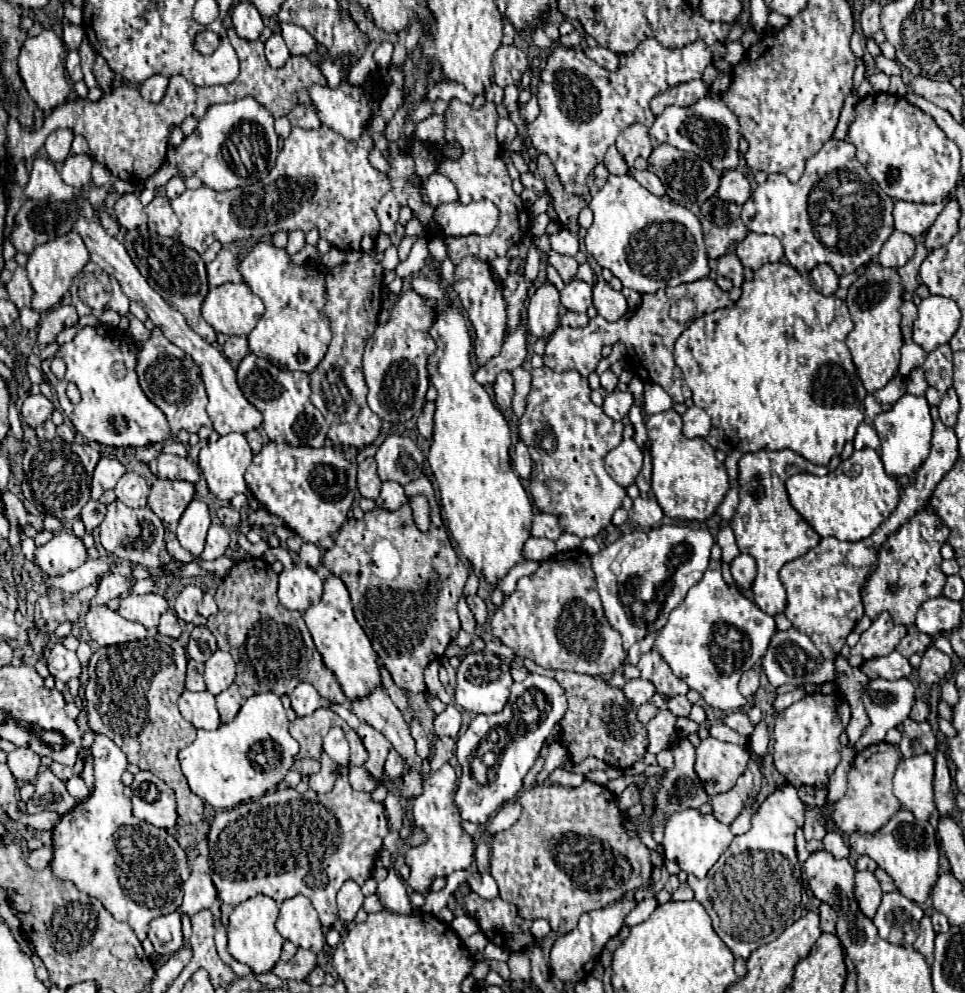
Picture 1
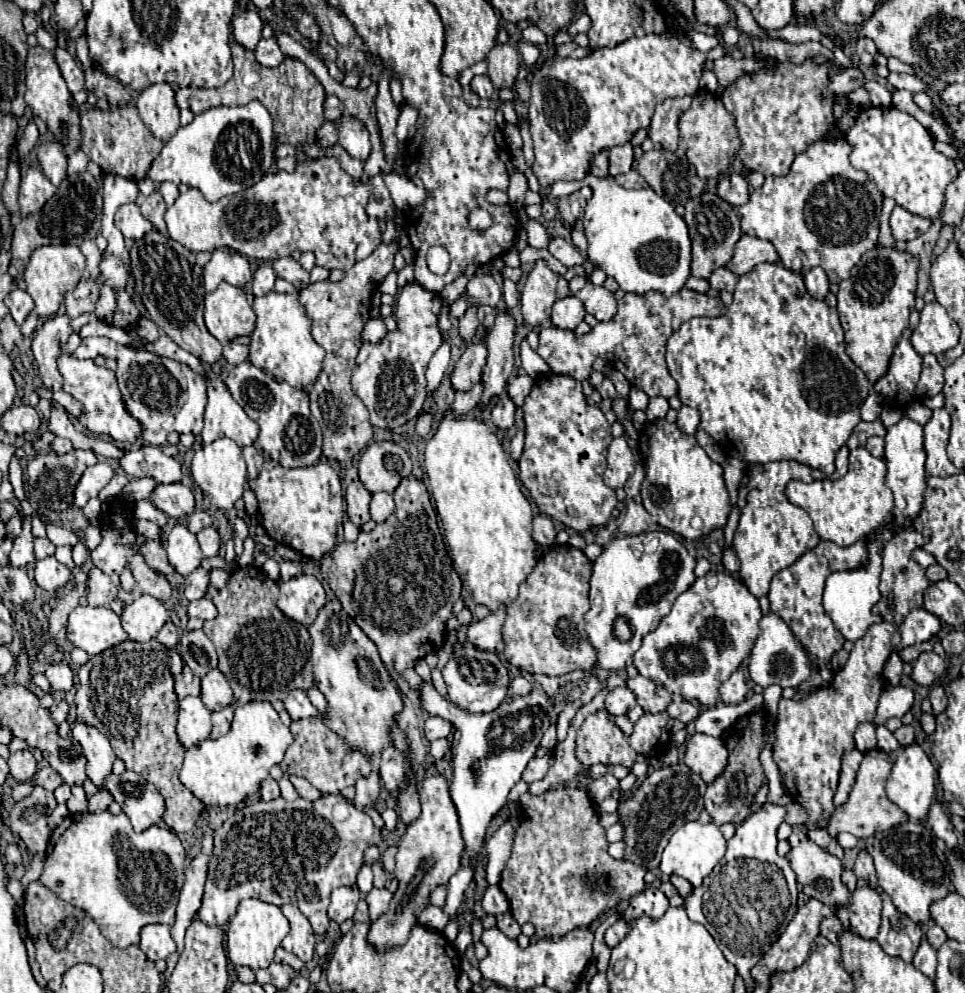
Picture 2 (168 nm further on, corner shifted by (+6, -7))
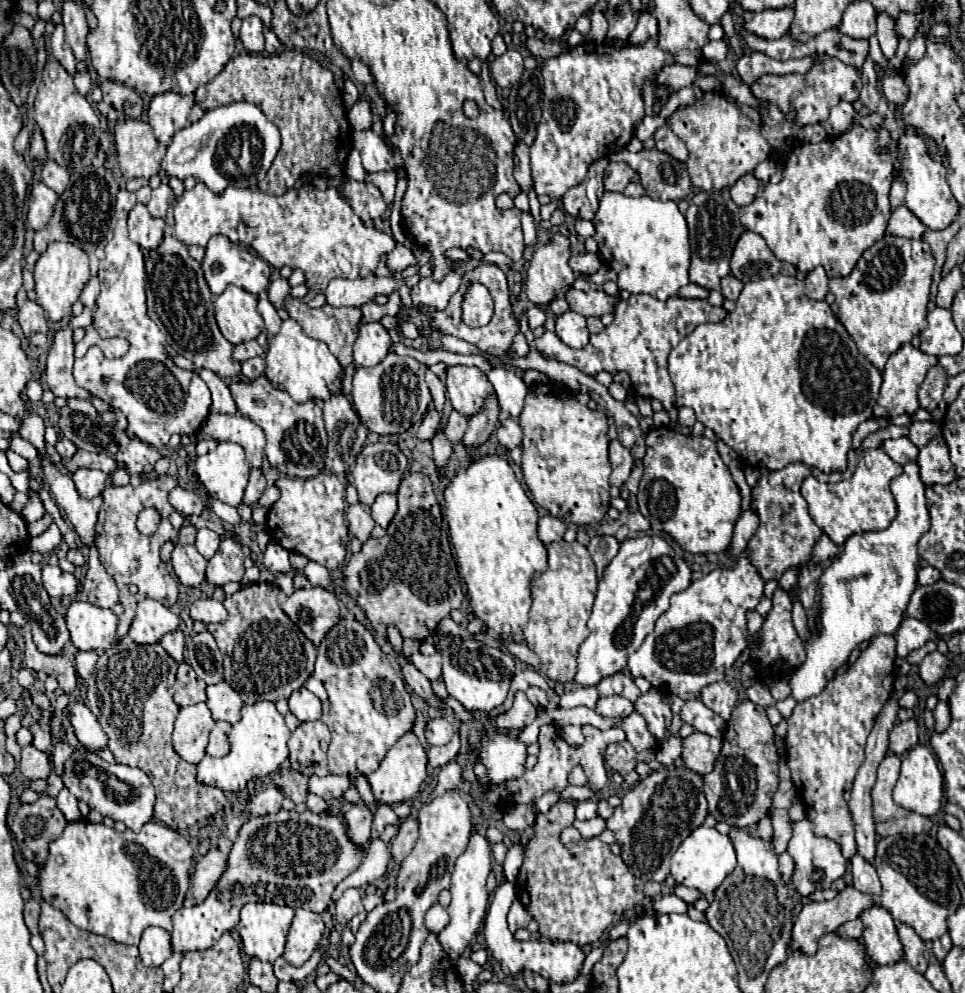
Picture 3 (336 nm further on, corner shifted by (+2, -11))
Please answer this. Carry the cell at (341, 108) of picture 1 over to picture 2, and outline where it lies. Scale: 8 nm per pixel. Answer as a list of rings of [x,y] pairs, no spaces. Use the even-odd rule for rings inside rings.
[[[351,117],[351,119],[341,119],[339,125],[339,143],[343,145],[343,149],[359,161],[367,161],[367,155],[371,155],[371,141],[369,141],[369,131],[367,127]]]

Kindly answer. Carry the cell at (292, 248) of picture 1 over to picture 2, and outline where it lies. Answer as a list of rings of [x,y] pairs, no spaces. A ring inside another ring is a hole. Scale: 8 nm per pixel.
[[[281,257],[273,261],[273,271],[277,277],[289,281],[291,285],[295,285],[297,289],[303,289],[309,285],[309,273],[291,257]]]

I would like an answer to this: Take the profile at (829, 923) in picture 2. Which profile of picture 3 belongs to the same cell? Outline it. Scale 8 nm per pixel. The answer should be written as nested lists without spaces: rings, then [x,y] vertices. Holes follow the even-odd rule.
[[[855,919],[855,921],[843,923],[837,929],[837,935],[843,937],[843,939],[859,939],[861,937],[861,931],[863,931],[863,923],[861,923],[861,919]]]

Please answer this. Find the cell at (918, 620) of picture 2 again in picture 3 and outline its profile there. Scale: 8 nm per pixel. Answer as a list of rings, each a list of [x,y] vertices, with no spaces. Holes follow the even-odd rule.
[[[905,617],[895,633],[897,657],[907,657],[911,651],[925,645],[931,637],[933,637],[933,631],[929,629],[927,623],[913,617]]]

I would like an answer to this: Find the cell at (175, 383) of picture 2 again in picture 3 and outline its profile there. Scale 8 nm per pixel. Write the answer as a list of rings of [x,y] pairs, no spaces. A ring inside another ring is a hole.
[[[121,187],[113,208],[117,227],[113,239],[105,247],[105,259],[99,261],[101,295],[93,313],[93,325],[99,331],[99,337],[123,337],[129,341],[129,351],[119,359],[107,359],[99,347],[89,347],[81,359],[75,359],[73,377],[77,385],[125,413],[129,421],[127,433],[139,437],[143,443],[163,449],[173,433],[193,435],[199,431],[211,409],[211,393],[199,375],[177,367],[169,359],[163,333],[147,315],[143,253],[139,245],[131,243],[127,237],[127,213],[135,203],[135,193]],[[105,375],[111,377],[109,383],[101,383],[101,377]]]

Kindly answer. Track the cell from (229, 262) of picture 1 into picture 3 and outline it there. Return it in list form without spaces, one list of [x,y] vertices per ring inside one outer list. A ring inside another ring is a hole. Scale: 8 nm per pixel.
[[[215,235],[209,245],[207,245],[207,253],[203,259],[203,271],[205,271],[205,279],[211,287],[213,295],[221,295],[223,289],[227,285],[237,285],[243,287],[245,291],[249,291],[256,296],[261,296],[261,293],[267,291],[269,285],[269,265],[259,257],[259,255],[251,255],[245,247],[239,247],[235,243],[231,243],[227,237],[223,235]]]

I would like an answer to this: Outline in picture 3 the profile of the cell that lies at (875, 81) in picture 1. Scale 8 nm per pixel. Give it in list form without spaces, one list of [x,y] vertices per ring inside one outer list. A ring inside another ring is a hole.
[[[825,57],[823,63],[813,65],[805,75],[797,75],[797,73],[783,77],[763,75],[751,85],[751,91],[759,99],[775,103],[783,113],[787,113],[789,107],[793,105],[797,109],[797,123],[807,125],[807,123],[823,123],[829,115],[829,109],[839,101],[855,101],[861,93],[861,87],[863,87],[861,77],[851,65],[835,57]]]

